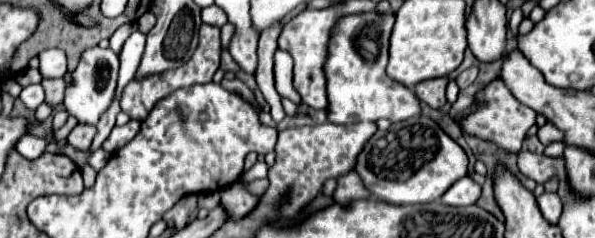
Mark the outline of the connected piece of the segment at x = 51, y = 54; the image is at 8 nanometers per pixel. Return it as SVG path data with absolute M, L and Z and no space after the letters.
M51 47L39 55L39 61L43 77L63 77L67 71L67 55L63 49Z

